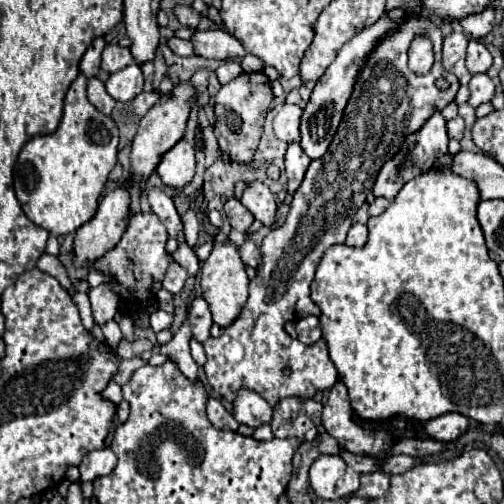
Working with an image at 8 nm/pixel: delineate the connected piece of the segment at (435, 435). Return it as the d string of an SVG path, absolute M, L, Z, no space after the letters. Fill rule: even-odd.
M446 413L426 423L426 433L434 441L450 443L468 431L470 421L460 413Z

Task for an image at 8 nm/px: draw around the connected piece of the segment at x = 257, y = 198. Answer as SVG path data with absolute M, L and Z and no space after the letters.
M254 181L246 185L246 189L242 191L242 205L254 215L254 219L262 221L266 227L274 223L274 215L276 215L274 195L262 181Z

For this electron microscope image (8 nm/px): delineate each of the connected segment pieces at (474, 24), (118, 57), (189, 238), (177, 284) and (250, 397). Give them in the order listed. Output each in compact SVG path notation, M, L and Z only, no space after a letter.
M484 9L484 13L472 13L472 17L464 17L460 25L470 37L484 39L492 31L492 21L494 21L494 9Z
M106 45L104 51L102 51L102 69L106 73L116 73L116 71L122 71L124 67L132 65L134 59L130 55L130 49L124 49L120 45Z
M189 209L182 220L186 242L191 248L193 248L197 243L199 229L196 213L192 209Z
M172 261L170 267L168 267L168 273L166 273L164 281L162 281L162 285L164 285L170 293L180 293L180 291L184 289L184 281L186 281L186 279L188 279L188 273L186 273L176 261Z
M242 389L238 391L238 397L234 401L234 417L238 423L244 423L252 429L260 427L260 425L270 425L272 423L272 405L268 401L264 401L264 397L260 397L254 391Z

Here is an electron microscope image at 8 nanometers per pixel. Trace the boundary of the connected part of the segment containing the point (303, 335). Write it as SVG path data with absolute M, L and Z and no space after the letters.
M308 315L300 321L296 321L296 331L298 331L298 341L304 345L314 345L322 337L320 321L316 315Z

